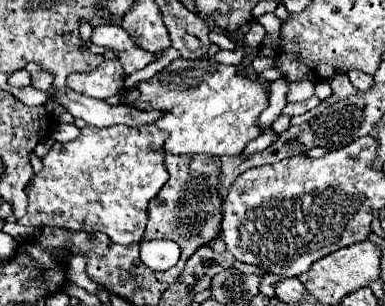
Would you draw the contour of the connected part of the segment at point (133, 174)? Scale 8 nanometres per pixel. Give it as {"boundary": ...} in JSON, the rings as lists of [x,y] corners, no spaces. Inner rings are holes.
{"boundary":[[[86,126],[76,140],[54,142],[42,160],[42,170],[30,180],[28,214],[20,222],[34,228],[46,224],[68,230],[98,230],[118,244],[140,242],[146,206],[168,182],[162,158],[166,132],[156,126],[146,128]]]}

